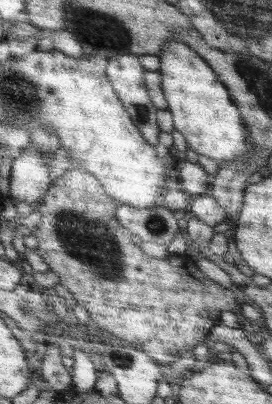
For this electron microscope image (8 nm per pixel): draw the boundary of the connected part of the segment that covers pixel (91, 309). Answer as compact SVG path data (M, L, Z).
M76 166L65 170L63 175L59 176L49 186L46 194L35 207L43 216L43 220L37 230L32 232L35 234L35 239L37 239L37 248L35 248L34 252L47 263L50 271L59 276L61 285L64 285L70 291L69 296L75 298L77 304L83 306L83 308L89 312L90 323L97 323L97 326L103 327L103 329L109 331L110 334L113 333L113 335L117 335L117 337L125 339L125 341L129 341L129 343L137 343L137 346L147 353L151 359L161 364L171 365L173 361L180 359L182 351L192 351L198 343L204 341L213 327L220 322L221 311L232 311L236 313L239 311L241 305L236 302L235 295L229 288L223 288L215 281L208 279L197 268L193 259L186 253L177 255L171 252L170 255L166 256L163 260L147 257L147 254L143 253L139 244L133 241L133 235L116 220L116 211L121 204L120 201L109 197L109 194L103 191L103 187L101 187L101 184L92 173Z

